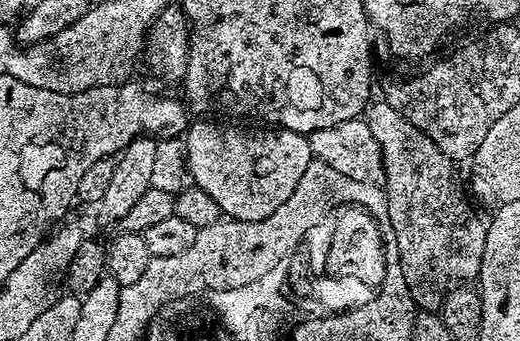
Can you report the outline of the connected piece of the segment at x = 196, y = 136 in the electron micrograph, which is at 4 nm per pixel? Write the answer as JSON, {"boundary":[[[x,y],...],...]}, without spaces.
{"boundary":[[[218,120],[194,121],[189,123],[185,131],[185,134],[187,133],[186,166],[190,169],[191,176],[194,177],[193,185],[215,200],[227,219],[236,222],[259,222],[272,216],[272,212],[276,212],[276,208],[280,208],[280,204],[284,204],[284,200],[288,200],[288,196],[296,192],[296,184],[300,184],[300,176],[308,172],[308,164],[312,160],[312,155],[307,135],[281,128],[241,130],[238,127],[241,125],[223,124]]]}

